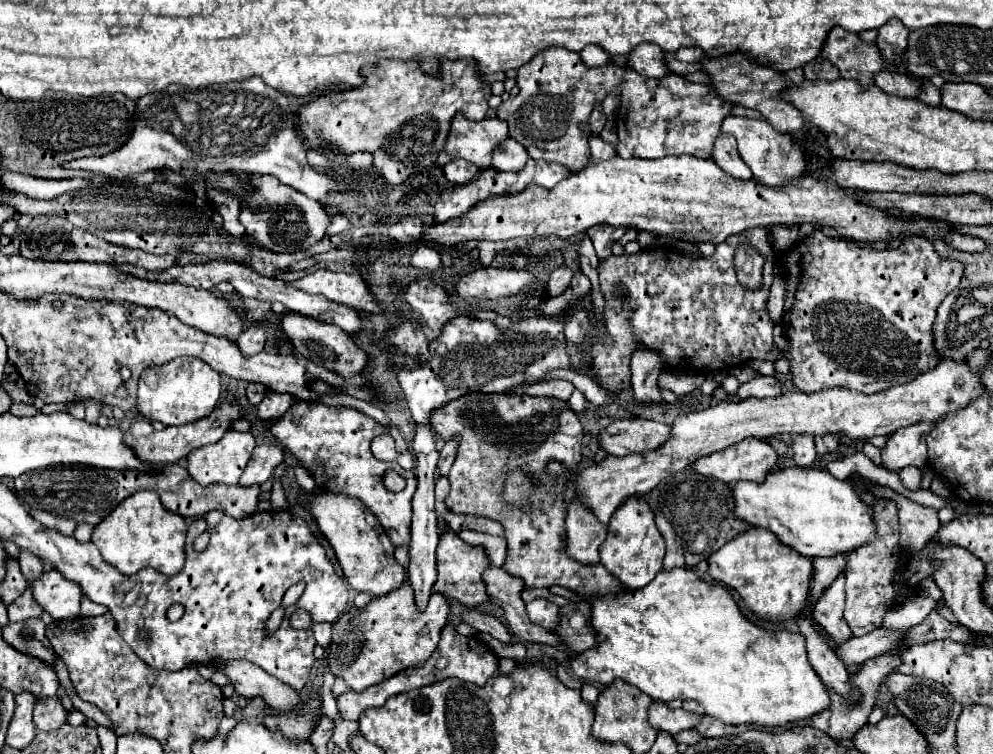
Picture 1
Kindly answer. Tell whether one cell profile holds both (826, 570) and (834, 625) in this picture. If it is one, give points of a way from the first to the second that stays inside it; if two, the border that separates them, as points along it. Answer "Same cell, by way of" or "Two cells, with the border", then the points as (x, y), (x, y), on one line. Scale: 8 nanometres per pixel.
Two cells, with the border (814, 602), (818, 601), (819, 596), (842, 573), (844, 573)

